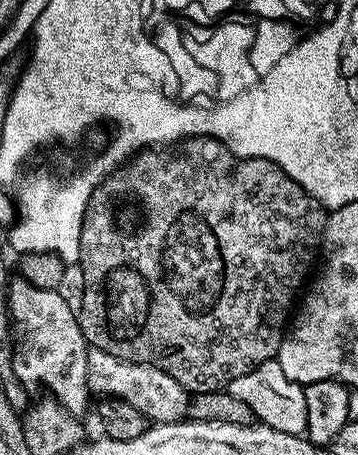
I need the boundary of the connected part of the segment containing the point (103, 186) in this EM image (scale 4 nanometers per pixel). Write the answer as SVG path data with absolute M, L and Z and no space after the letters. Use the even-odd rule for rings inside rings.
M202 136L184 138L182 142L172 142L158 148L141 150L135 157L127 159L123 165L116 166L114 172L108 174L105 180L101 180L101 184L97 184L85 208L77 263L78 269L83 269L83 299L80 300L79 306L77 302L77 317L81 332L94 349L104 350L130 362L144 362L161 368L161 372L173 376L173 380L177 380L177 384L181 384L192 395L224 389L230 382L237 380L237 376L245 376L262 362L270 362L278 355L283 335L288 329L289 319L293 314L293 307L304 289L303 281L306 280L311 265L314 262L316 265L317 255L323 244L323 233L327 227L327 216L328 211L322 204L313 196L309 196L309 192L305 192L305 188L301 188L301 184L294 182L280 166L265 158L239 158L224 142L218 142L216 138ZM181 220L195 220L205 228L205 232L211 238L215 238L215 250L217 250L217 262L219 262L217 270L209 266L209 270L205 268L207 274L203 276L203 270L199 270L199 266L195 268L193 260L191 260L191 268L189 268L189 262L177 262L177 260L167 264L159 262L157 256L163 252L167 254L165 246L173 248L175 242L179 242L171 236L171 232L175 232Z

